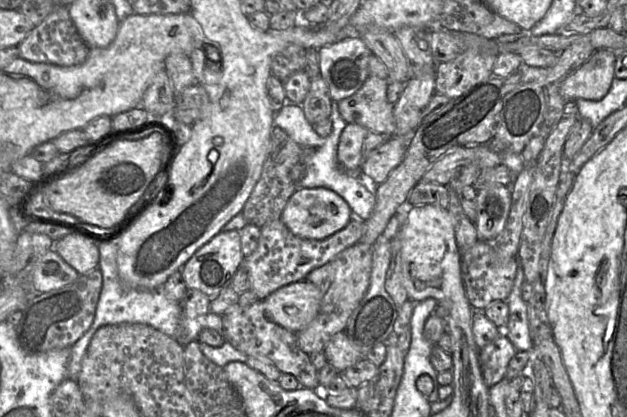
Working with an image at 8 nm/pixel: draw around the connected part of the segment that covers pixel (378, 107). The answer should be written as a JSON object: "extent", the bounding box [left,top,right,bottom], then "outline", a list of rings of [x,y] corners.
{"extent":[338,75,396,136],"outline":[[[370,75],[356,93],[338,102],[342,118],[375,133],[393,136],[396,130],[394,104],[387,99],[387,88],[387,79]]]}

